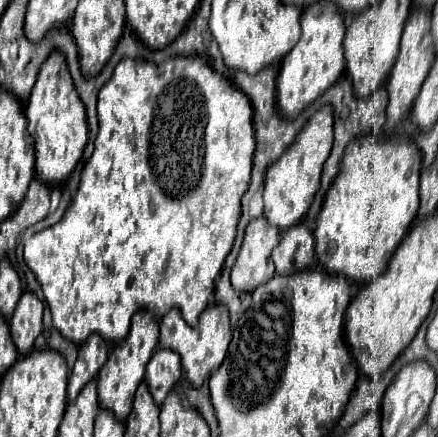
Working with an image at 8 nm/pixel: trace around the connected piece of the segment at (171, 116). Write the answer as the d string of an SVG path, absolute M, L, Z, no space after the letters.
M197 55L171 57L163 63L123 57L117 63L111 79L99 91L97 111L99 111L99 133L95 139L95 149L91 159L83 167L79 189L71 205L67 207L59 223L35 233L29 241L25 241L25 263L37 275L43 287L45 301L53 315L53 325L65 339L71 339L77 345L81 345L91 333L99 333L107 337L107 341L123 341L123 337L127 337L129 321L139 309L153 311L157 317L161 317L161 313L165 313L167 307L179 307L185 321L189 325L197 325L199 315L211 303L215 279L223 267L227 253L231 251L239 215L241 215L241 197L249 185L251 159L255 151L255 127L251 119L253 117L251 101L245 93L239 93L239 89L235 89L235 85L229 79L217 73L203 57L197 57Z

